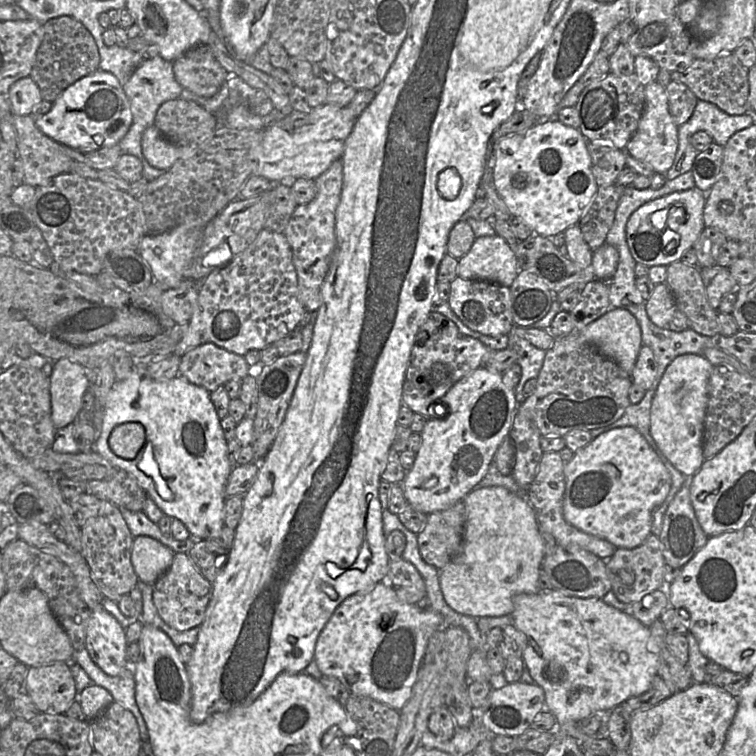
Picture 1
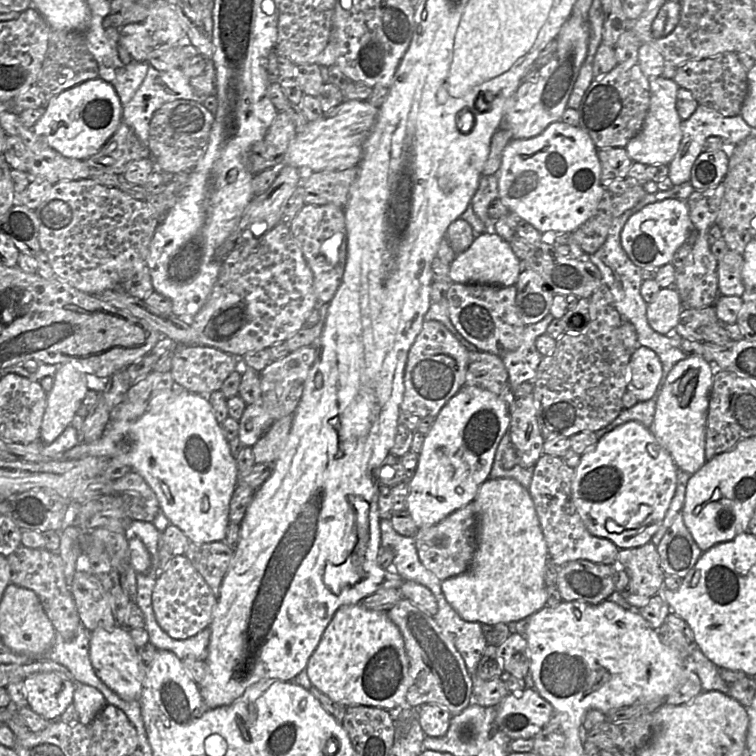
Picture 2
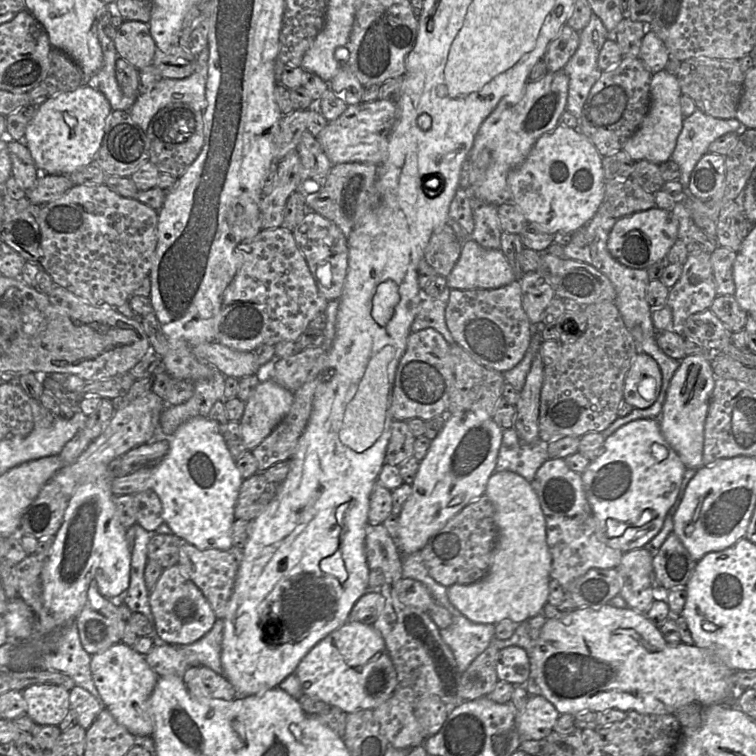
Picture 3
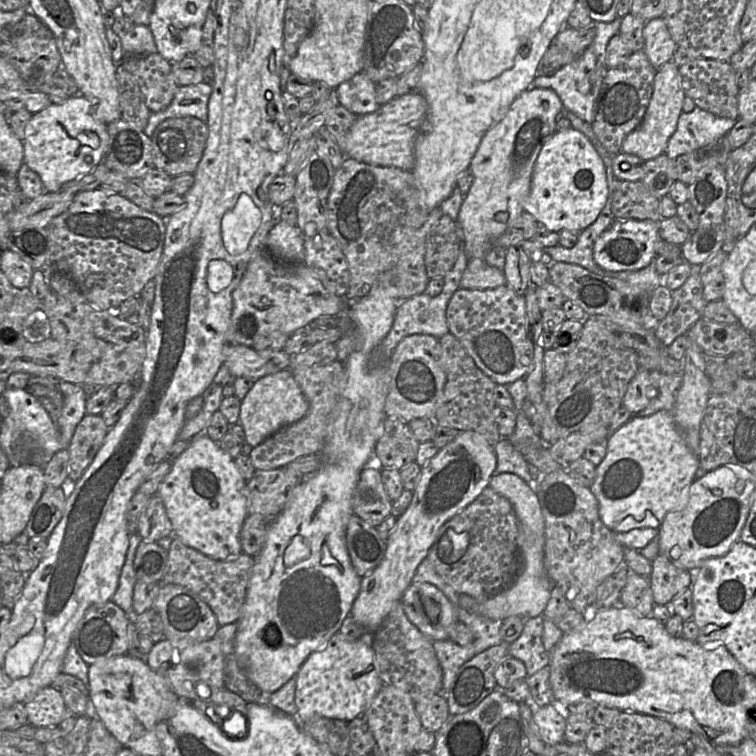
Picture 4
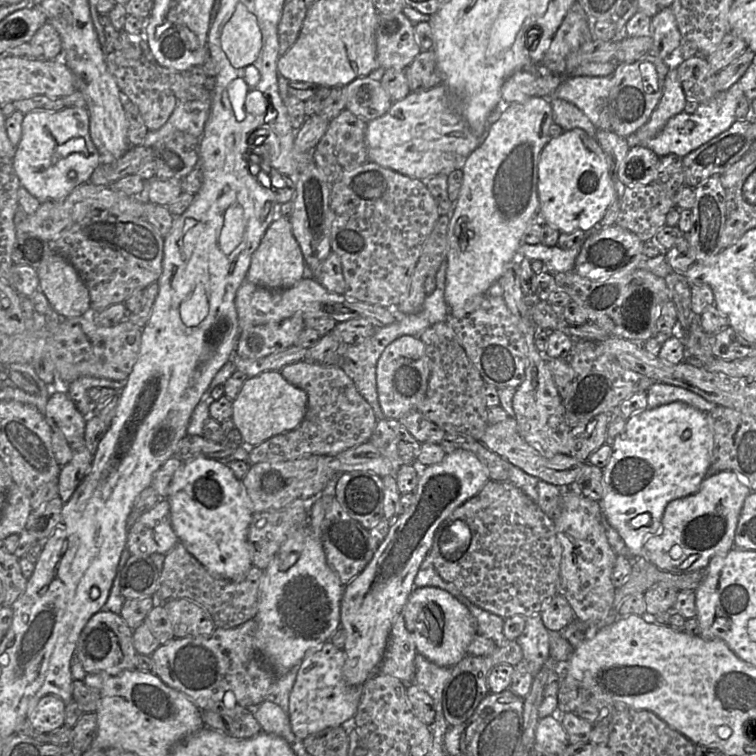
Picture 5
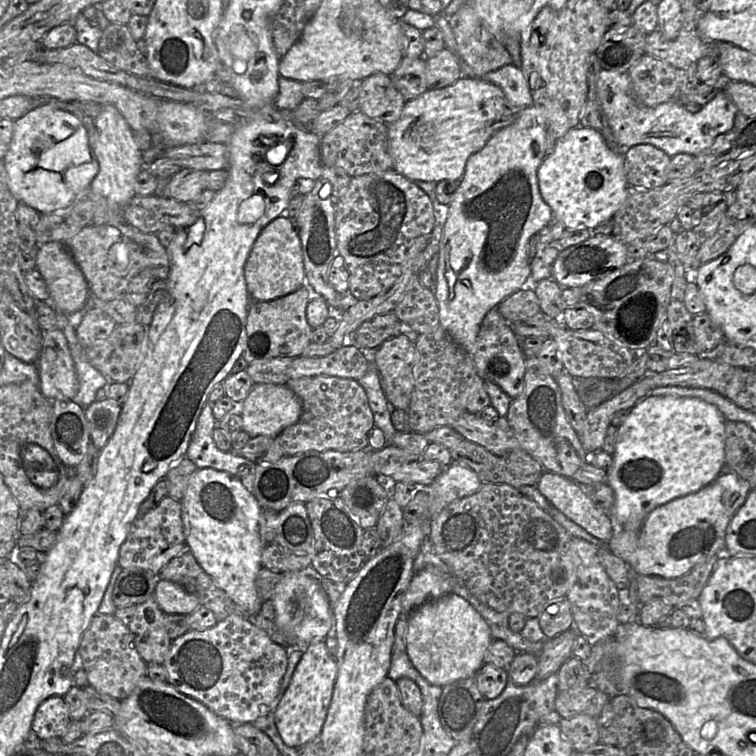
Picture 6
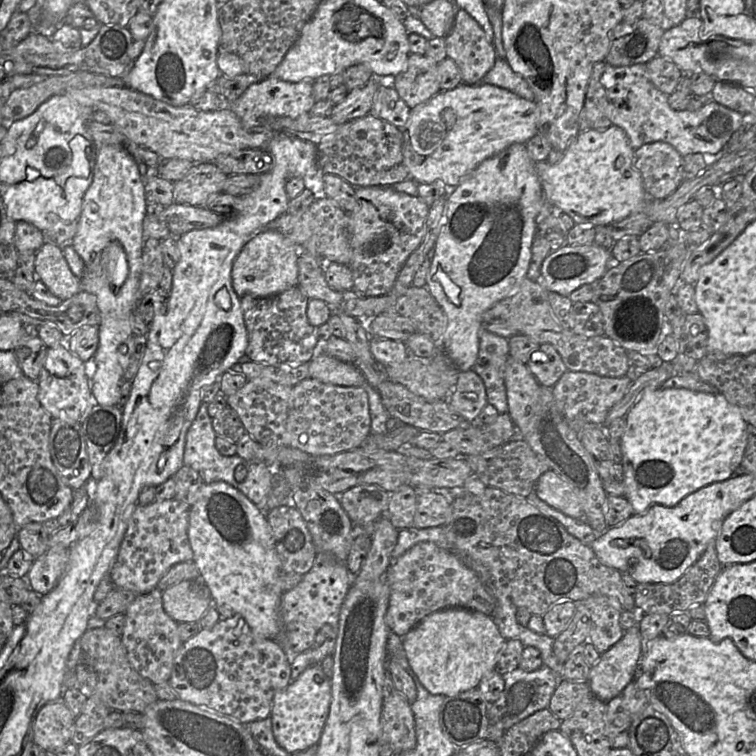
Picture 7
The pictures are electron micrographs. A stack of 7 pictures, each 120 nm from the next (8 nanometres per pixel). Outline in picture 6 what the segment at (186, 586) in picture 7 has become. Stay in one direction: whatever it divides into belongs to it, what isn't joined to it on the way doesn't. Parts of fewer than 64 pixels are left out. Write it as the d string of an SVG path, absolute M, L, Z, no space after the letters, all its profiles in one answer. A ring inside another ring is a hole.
M159 580L154 597L159 608L166 614L189 615L201 604L198 598L185 590L180 584Z

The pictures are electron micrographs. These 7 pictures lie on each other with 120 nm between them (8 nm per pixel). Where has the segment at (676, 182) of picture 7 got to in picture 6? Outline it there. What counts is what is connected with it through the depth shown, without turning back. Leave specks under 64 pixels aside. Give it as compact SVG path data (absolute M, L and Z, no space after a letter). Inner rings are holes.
M650 144L630 147L624 154L624 167L629 187L654 189L665 185L666 169L671 157Z

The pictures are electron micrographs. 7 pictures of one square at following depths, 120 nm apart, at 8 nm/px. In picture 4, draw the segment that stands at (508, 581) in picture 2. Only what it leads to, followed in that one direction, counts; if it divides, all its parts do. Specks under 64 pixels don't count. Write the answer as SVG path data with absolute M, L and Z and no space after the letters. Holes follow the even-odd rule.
M495 473L489 486L511 502L518 519L518 576L507 589L485 600L459 594L459 604L471 613L490 619L504 620L509 616L519 616L523 619L537 617L543 614L553 587L545 569L545 521L539 499L526 482L513 473Z

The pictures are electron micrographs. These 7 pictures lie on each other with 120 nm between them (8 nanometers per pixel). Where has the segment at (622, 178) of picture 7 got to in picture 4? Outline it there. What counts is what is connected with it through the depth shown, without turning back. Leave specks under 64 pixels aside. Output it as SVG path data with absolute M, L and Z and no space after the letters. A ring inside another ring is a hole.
M570 127L556 131L543 144L523 209L552 232L581 232L597 219L607 198L608 184L602 158L582 132Z

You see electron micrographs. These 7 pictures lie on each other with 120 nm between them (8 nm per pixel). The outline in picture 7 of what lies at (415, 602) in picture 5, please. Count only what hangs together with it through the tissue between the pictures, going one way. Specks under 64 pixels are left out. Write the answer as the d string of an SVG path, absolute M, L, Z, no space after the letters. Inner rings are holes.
M456 607L429 614L403 636L407 660L420 683L430 694L443 696L455 696L477 688L486 675L497 671L496 664L506 641L491 616L479 611Z

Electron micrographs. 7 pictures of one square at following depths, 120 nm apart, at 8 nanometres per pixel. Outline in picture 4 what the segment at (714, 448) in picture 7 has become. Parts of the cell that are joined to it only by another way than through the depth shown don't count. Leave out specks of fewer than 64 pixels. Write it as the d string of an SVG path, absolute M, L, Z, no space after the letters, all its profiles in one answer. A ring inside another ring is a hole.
M661 410L650 416L632 415L626 423L609 434L606 455L596 467L596 477L589 489L598 501L600 518L614 539L623 547L639 551L657 538L665 515L678 505L695 480L699 466L698 455L686 444L672 411Z

